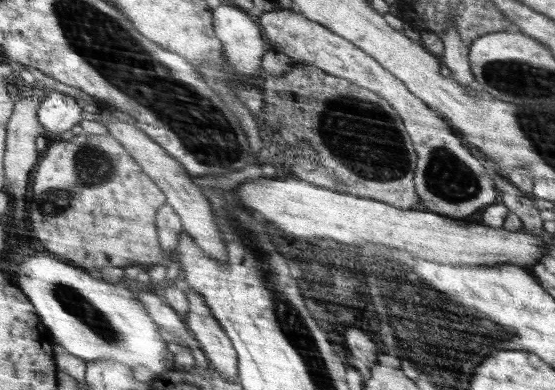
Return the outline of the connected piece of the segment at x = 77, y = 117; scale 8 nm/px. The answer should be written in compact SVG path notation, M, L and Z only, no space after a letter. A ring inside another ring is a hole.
M56 90L49 91L38 112L40 122L48 131L47 137L51 133L61 135L85 119L85 109L77 103L77 99Z

